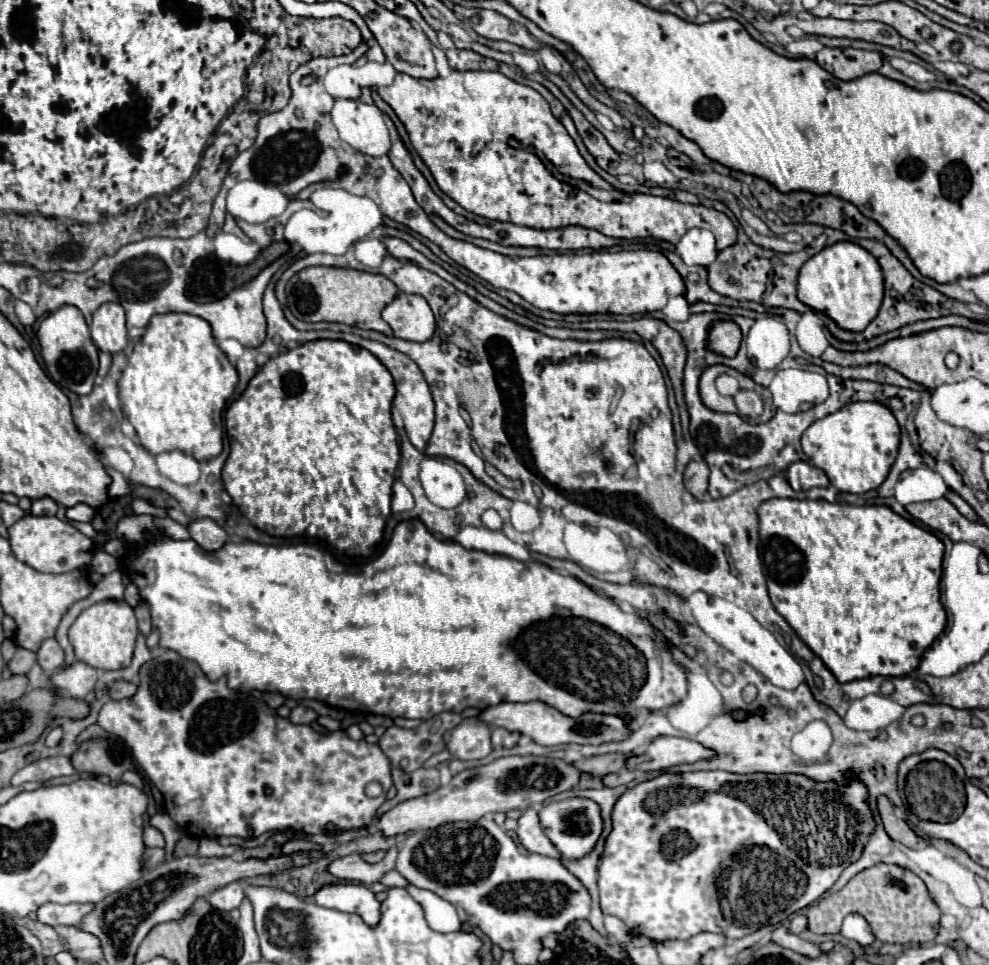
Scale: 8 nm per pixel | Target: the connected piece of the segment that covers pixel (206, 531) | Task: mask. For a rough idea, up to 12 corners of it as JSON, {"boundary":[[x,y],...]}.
{"boundary":[[212,518],[192,520],[186,530],[204,550],[228,542],[228,534]]}

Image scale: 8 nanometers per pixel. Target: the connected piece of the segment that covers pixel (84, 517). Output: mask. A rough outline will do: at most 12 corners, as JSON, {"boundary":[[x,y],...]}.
{"boundary":[[76,504],[66,510],[72,522],[90,522],[94,508]]}

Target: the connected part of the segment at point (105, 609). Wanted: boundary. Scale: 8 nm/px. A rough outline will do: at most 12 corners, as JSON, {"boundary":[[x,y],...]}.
{"boundary":[[92,604],[68,638],[76,660],[130,666],[138,628],[132,606]]}

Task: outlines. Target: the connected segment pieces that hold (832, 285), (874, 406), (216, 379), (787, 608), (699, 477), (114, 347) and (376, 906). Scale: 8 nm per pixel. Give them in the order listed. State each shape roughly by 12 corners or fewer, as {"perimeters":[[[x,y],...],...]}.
{"perimeters":[[[854,242],[812,256],[798,298],[840,328],[878,314],[878,260]],[[850,402],[802,434],[832,486],[874,490],[896,460],[898,422]],[[156,314],[118,382],[152,452],[222,452],[238,372],[206,320]],[[888,506],[758,508],[774,610],[840,682],[946,628],[944,544]],[[692,460],[684,486],[702,500],[708,488],[708,464]],[[106,302],[94,312],[92,340],[102,352],[128,344],[124,308]],[[364,884],[322,888],[320,906],[380,922],[380,902]]]}

